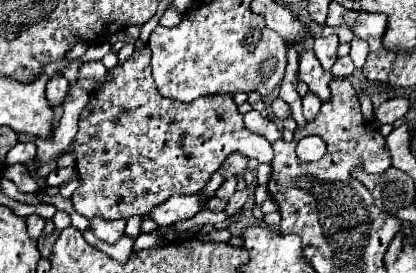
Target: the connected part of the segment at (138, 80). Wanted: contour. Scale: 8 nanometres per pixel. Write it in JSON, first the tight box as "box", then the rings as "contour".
{"box":[69,47,273,219],"contour":[[[141,47],[127,61],[115,65],[111,69],[113,79],[91,91],[89,103],[79,117],[79,131],[69,147],[77,153],[75,167],[81,179],[81,185],[73,195],[73,207],[87,219],[129,219],[131,215],[149,213],[155,205],[173,195],[193,195],[203,189],[209,177],[231,153],[241,153],[247,159],[257,159],[259,163],[273,161],[271,143],[245,129],[243,115],[237,111],[231,95],[207,95],[191,103],[165,99],[153,83],[149,59],[151,49]]]}

